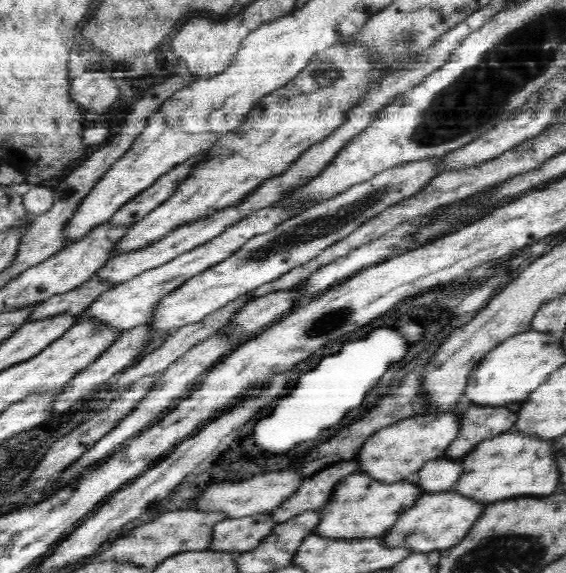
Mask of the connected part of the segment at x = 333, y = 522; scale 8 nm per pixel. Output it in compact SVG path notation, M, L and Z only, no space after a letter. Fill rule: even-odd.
M356 472L344 476L344 480L340 480L340 484L333 489L329 497L332 500L328 500L328 504L319 511L320 522L313 530L315 534L330 539L382 537L395 524L396 518L408 508L408 504L414 504L425 493L413 479L382 483L370 475Z

